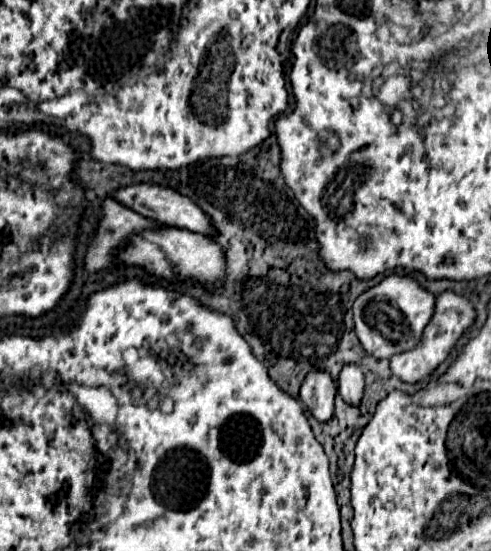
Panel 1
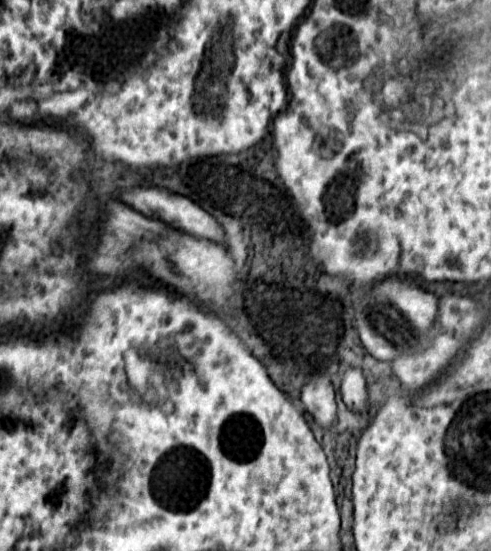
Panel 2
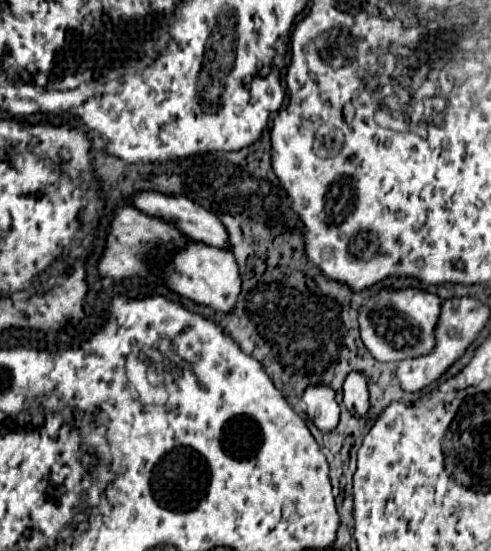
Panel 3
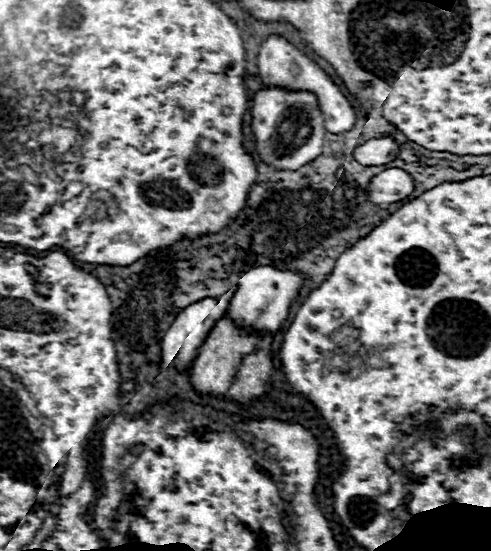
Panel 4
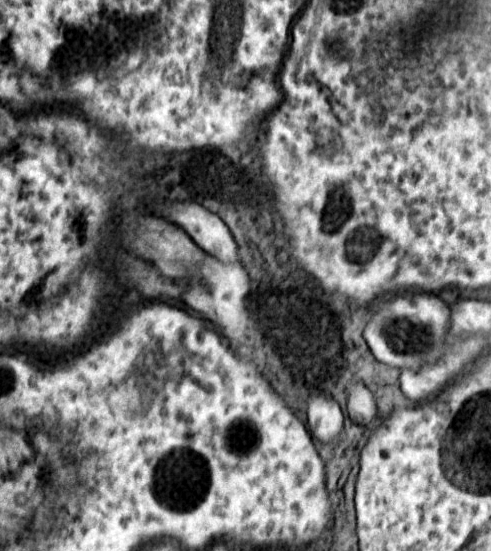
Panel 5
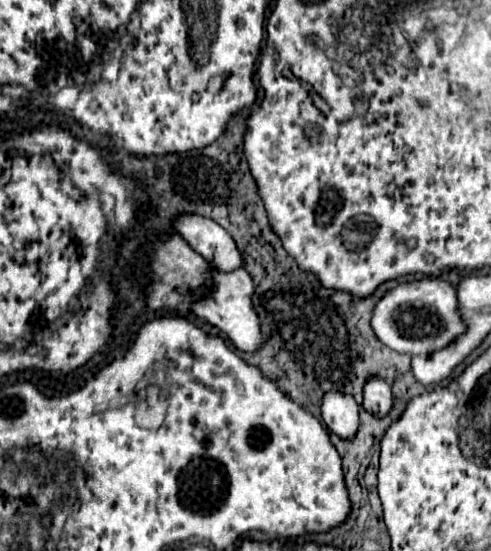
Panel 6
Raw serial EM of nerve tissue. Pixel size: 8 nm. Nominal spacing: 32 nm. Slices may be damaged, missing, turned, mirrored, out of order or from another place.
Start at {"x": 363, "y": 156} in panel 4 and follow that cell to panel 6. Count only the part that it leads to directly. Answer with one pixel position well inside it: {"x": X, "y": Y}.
{"x": 378, "y": 399}

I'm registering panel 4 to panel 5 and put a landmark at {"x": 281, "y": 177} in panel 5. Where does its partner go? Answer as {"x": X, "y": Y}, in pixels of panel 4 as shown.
{"x": 138, "y": 251}

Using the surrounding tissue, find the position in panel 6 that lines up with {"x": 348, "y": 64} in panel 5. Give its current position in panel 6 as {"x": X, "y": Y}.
{"x": 326, "y": 55}

